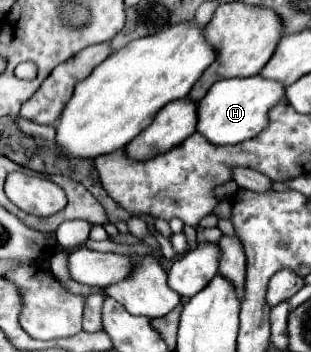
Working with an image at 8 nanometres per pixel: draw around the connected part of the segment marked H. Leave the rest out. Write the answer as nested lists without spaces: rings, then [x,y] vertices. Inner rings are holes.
[[[260,76],[252,78],[230,78],[218,80],[198,102],[198,124],[200,132],[210,144],[238,144],[258,136],[268,126],[268,110],[284,96],[284,86],[274,80],[264,80]]]

